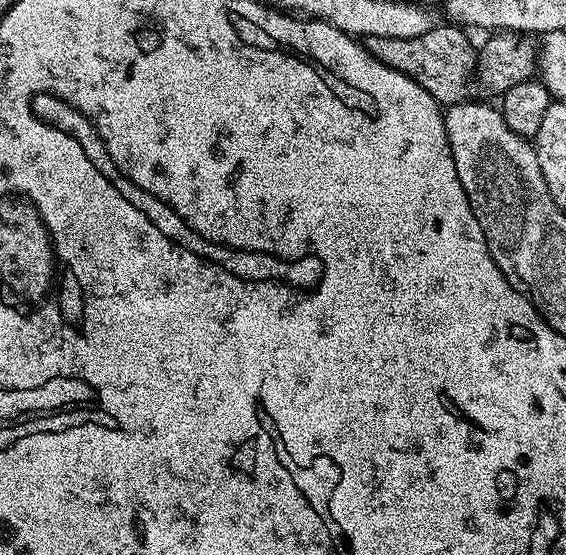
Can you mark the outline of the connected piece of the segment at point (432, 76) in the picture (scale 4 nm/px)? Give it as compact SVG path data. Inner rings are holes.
M455 24L446 25L436 25L429 32L408 38L375 36L366 39L365 45L374 58L381 60L381 64L397 68L405 76L417 80L417 84L421 84L421 88L425 88L425 92L444 107L456 106L458 102L466 102L472 97L477 46L467 39L466 29Z

